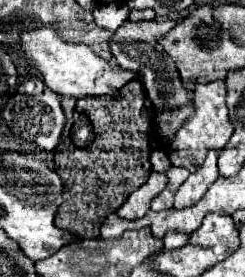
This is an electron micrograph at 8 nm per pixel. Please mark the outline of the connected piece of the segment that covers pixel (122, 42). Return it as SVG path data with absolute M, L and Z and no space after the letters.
M155 19L152 22L130 22L130 20L124 20L124 24L110 38L110 52L116 58L116 62L122 68L130 68L130 70L136 70L136 72L142 74L142 82L144 82L144 88L146 88L146 96L152 102L152 106L154 106L156 112L160 112L164 108L170 110L170 108L182 106L188 100L192 100L192 92L188 92L184 88L184 84L182 84L180 76L178 76L176 66L164 54L164 50L160 48L160 44L156 44L156 38L154 38L158 34L170 32L174 28L174 24L178 24L180 20L183 19Z

